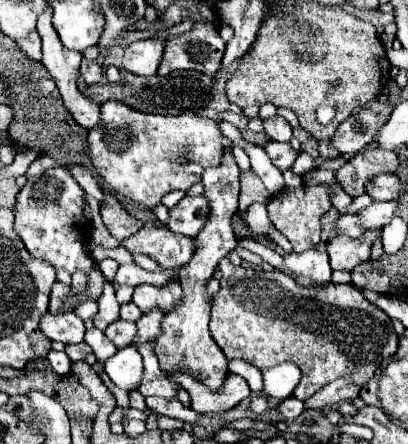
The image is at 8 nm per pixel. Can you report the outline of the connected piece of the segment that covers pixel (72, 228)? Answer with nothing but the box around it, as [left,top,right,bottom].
[15,168,95,274]

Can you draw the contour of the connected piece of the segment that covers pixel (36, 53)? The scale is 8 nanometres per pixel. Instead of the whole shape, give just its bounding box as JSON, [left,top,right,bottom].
[17,30,41,60]

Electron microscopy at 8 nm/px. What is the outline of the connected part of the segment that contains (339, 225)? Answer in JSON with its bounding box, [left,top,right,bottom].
[335,214,361,238]

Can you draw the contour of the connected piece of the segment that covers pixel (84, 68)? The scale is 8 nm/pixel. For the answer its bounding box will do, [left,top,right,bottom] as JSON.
[81,58,103,84]

